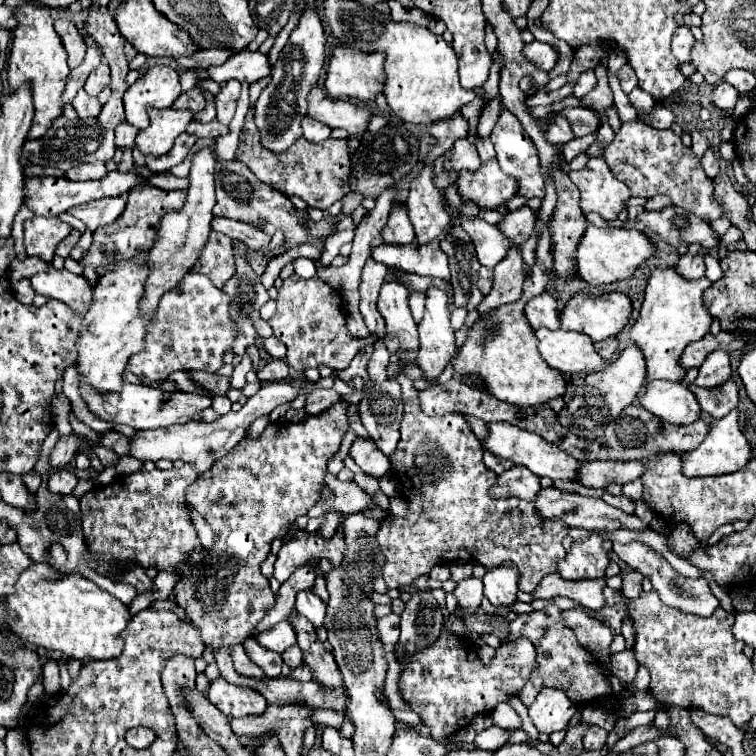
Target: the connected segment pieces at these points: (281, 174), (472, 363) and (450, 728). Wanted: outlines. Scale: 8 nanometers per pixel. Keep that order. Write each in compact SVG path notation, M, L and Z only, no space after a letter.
M252 113L246 115L246 123L240 137L240 149L236 159L246 163L250 171L268 185L276 185L282 189L284 195L296 195L302 201L306 201L310 207L326 211L332 203L340 201L344 195L350 193L348 185L348 141L346 139L332 139L328 137L322 143L310 143L308 139L300 137L292 149L286 149L284 153L272 153L260 145L260 133L254 125Z
M544 177L546 181L546 197L542 199L542 207L540 207L540 219L546 221L546 229L542 231L540 239L538 239L538 247L536 247L536 265L532 267L532 273L526 281L524 281L524 293L518 301L502 305L500 309L496 309L492 313L492 317L498 319L500 323L500 333L496 335L486 335L476 323L474 327L468 331L468 339L462 345L458 357L454 359L454 369L456 375L464 377L464 375L478 375L484 379L484 391L494 395L500 401L508 401L512 405L540 405L540 403L548 403L550 399L556 397L564 397L566 393L566 379L560 371L552 369L538 353L538 341L534 335L534 329L528 325L528 319L524 317L524 305L534 297L540 295L548 283L548 273L546 269L552 269L552 253L550 253L550 219L556 207L556 189L552 189L552 179Z
M448 631L440 633L432 647L418 649L414 653L408 653L400 643L396 643L394 655L398 661L404 661L398 681L402 699L414 713L418 713L420 723L430 729L432 739L450 737L452 733L466 729L476 715L490 715L498 703L518 697L536 667L536 649L528 639L502 643L490 665L484 665L470 639L450 635Z

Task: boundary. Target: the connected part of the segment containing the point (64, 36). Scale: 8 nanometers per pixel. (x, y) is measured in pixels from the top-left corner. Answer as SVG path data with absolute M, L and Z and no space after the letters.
M56 19L54 21L54 29L60 35L62 45L64 45L66 53L68 53L70 69L78 67L82 63L84 55L86 55L86 43L84 43L82 35L78 33L76 25L72 21L68 21L68 19Z

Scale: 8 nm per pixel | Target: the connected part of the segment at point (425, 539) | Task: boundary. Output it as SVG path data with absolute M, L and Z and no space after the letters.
M404 373L394 379L402 385L404 419L400 423L400 443L390 457L390 471L400 483L400 495L406 499L410 513L406 517L386 517L376 533L380 553L384 553L382 575L388 589L410 585L416 577L430 573L434 565L460 559L480 563L486 569L510 561L520 571L518 589L532 593L540 579L556 571L558 561L566 557L562 539L568 535L577 540L588 532L560 525L560 521L544 521L530 501L518 497L494 499L490 489L498 477L482 463L482 445L464 415L424 415L412 379Z

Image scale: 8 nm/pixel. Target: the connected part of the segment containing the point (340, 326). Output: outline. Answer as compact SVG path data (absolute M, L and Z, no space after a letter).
M290 275L284 279L276 303L276 313L268 319L268 323L274 329L274 337L288 347L286 363L296 371L306 371L308 367L318 367L320 363L336 371L346 369L354 355L366 345L372 345L376 339L376 335L368 335L364 339L350 335L346 329L342 293L318 277L302 279L298 275Z

